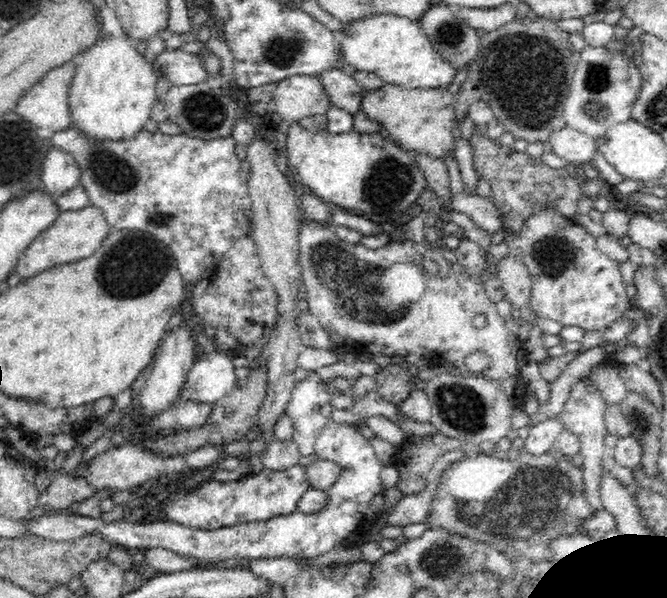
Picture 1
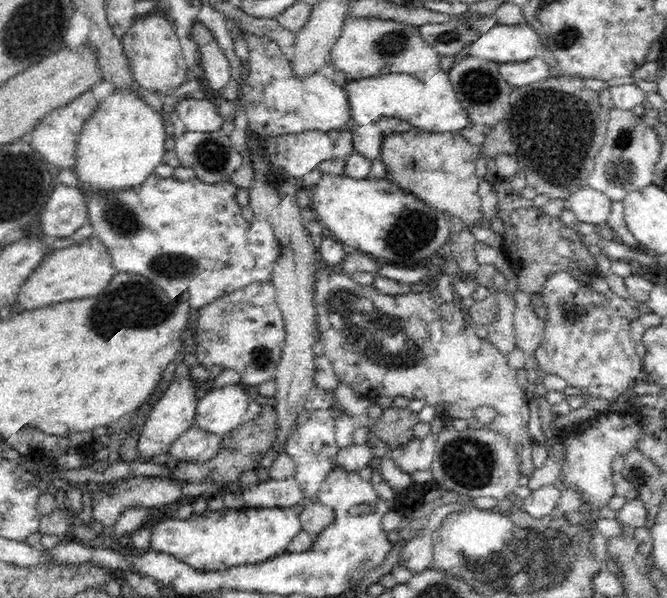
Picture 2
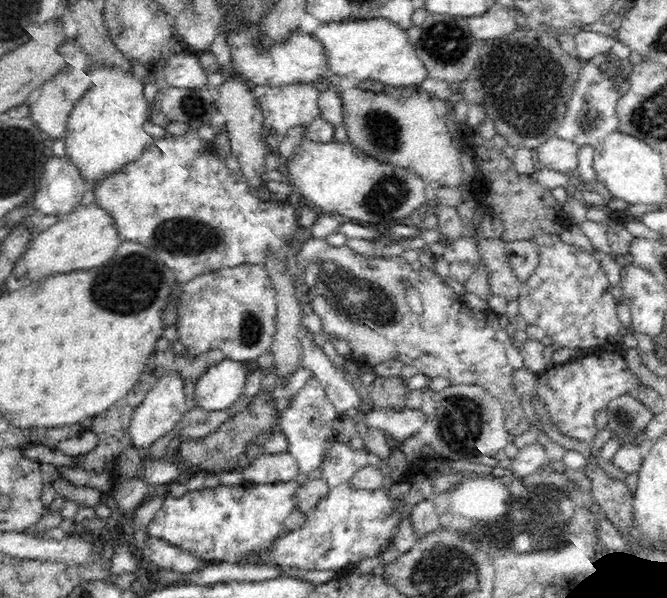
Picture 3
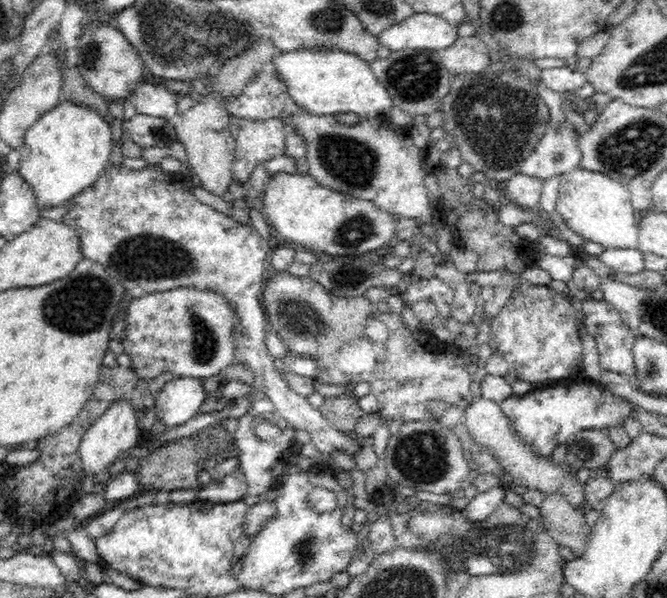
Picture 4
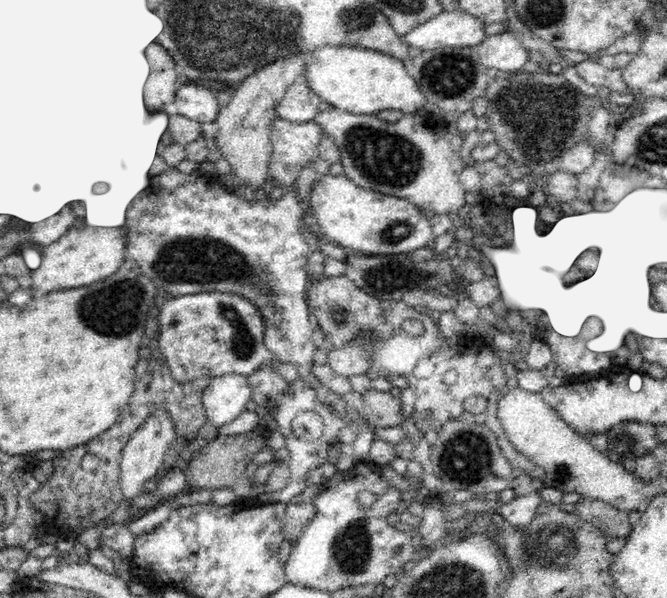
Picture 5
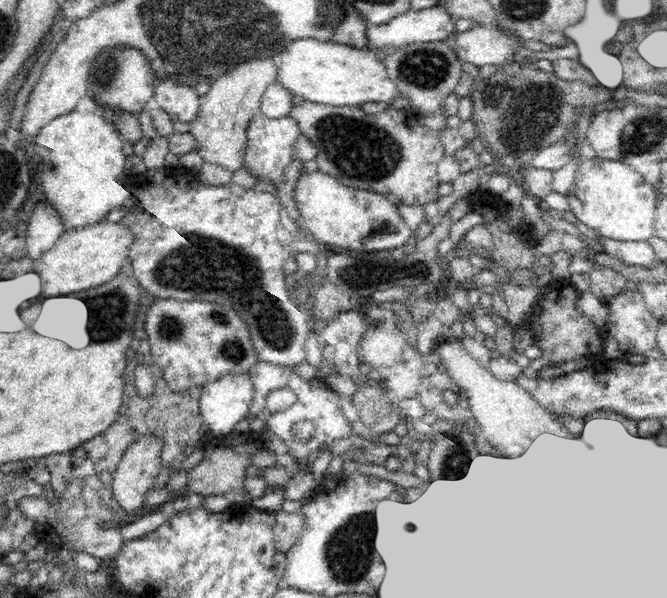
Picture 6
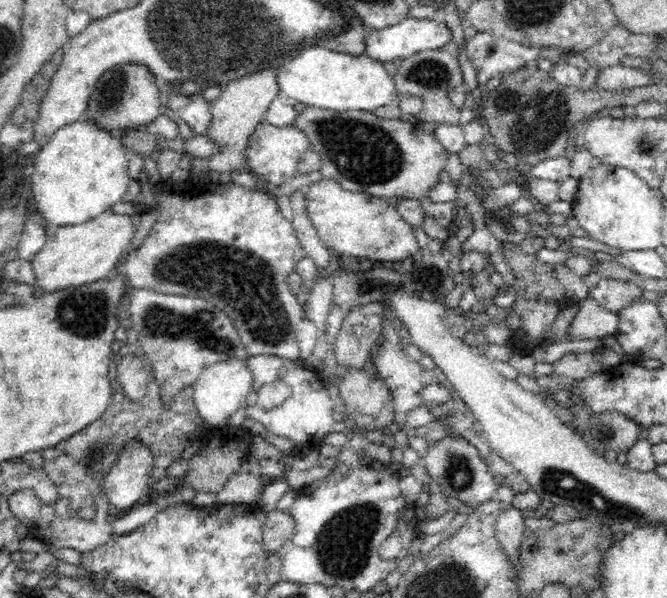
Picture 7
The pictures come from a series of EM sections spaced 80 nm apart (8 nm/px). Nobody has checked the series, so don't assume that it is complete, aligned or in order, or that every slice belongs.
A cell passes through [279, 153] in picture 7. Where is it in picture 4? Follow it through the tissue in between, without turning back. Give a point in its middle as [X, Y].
[256, 142]

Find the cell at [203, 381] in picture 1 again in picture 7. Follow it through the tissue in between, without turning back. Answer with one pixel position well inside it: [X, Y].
[224, 388]

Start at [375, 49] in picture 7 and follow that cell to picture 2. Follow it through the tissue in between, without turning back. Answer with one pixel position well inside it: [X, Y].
[508, 44]

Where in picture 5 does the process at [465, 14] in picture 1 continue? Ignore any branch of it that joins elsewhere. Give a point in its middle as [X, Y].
[502, 51]

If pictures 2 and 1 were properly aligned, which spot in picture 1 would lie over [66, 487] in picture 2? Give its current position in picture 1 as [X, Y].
[65, 464]

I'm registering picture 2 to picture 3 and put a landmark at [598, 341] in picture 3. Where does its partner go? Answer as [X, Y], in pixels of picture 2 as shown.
[615, 395]

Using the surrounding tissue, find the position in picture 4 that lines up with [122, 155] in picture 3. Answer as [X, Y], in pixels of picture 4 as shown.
[80, 172]

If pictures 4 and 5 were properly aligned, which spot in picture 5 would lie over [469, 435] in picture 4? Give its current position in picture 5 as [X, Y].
[511, 431]

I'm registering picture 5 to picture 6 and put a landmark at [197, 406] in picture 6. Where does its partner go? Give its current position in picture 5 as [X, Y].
[202, 400]

